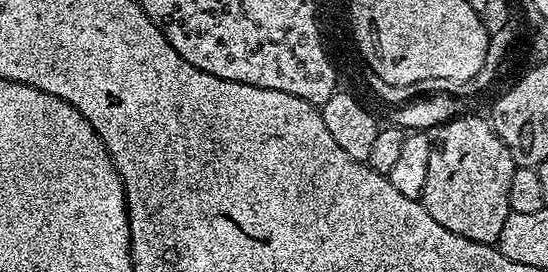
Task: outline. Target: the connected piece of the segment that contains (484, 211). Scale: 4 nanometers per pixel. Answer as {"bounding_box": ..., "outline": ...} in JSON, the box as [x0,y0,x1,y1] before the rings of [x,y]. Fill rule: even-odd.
{"bounding_box":[420,115,516,245],"outline":[[[459,115],[450,120],[441,129],[442,141],[437,141],[432,158],[428,158],[428,178],[424,181],[424,190],[420,197],[423,206],[452,234],[460,234],[472,242],[497,245],[500,230],[510,216],[508,190],[512,187],[512,176],[516,167],[508,146],[494,132],[493,123],[482,116]]]}

